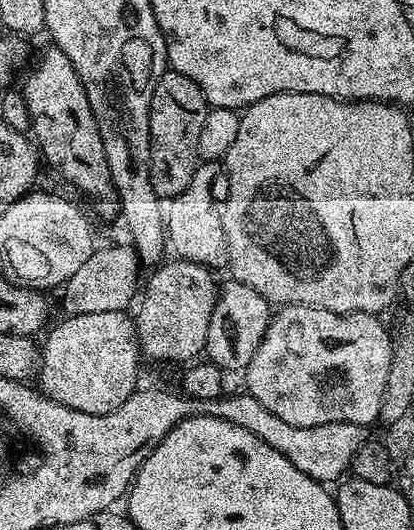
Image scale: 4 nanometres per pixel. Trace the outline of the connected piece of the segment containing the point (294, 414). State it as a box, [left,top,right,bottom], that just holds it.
[245,305,392,427]

